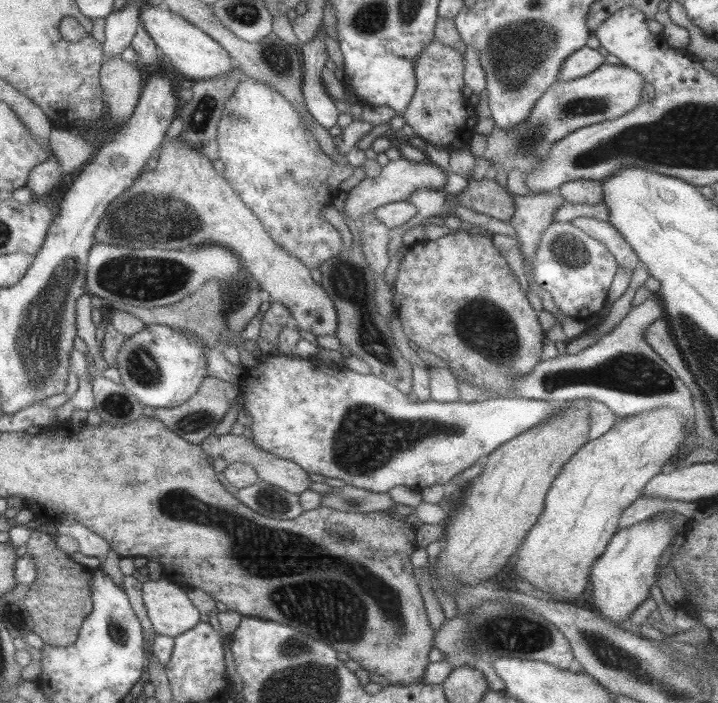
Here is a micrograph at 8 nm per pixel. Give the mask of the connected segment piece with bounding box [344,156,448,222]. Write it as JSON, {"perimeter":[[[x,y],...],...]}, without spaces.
{"perimeter":[[[401,156],[398,160],[389,161],[386,166],[383,166],[380,175],[366,177],[347,192],[344,211],[350,220],[358,222],[362,215],[372,213],[380,206],[407,200],[414,190],[443,188],[447,182],[447,172],[448,168],[440,168],[434,163],[409,161]]]}

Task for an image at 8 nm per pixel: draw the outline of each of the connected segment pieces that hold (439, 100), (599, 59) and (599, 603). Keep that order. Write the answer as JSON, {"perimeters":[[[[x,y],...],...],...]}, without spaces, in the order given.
{"perimeters":[[[[436,37],[420,51],[420,56],[416,58],[417,87],[410,104],[402,114],[405,122],[413,128],[416,137],[441,144],[444,150],[450,151],[470,144],[479,116],[462,93],[465,85],[464,72],[465,58],[462,58],[462,53],[442,44]]],[[[583,46],[568,56],[560,68],[560,76],[557,82],[566,82],[587,76],[599,68],[602,64],[607,63],[598,49]]],[[[667,511],[659,518],[650,517],[631,527],[619,529],[606,552],[593,564],[590,570],[590,582],[594,587],[593,605],[610,623],[628,627],[632,612],[639,606],[646,607],[646,601],[651,597],[650,588],[655,584],[658,562],[674,537],[672,514],[674,512]]]]}

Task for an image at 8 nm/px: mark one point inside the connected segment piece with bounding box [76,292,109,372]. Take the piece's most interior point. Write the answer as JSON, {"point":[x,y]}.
{"point":[86,329]}

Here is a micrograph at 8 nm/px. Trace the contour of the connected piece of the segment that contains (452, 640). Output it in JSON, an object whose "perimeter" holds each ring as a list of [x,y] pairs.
{"perimeter":[[[495,598],[484,601],[465,613],[446,619],[434,637],[435,647],[444,654],[452,668],[471,665],[477,660],[492,661],[495,658],[518,658],[541,660],[558,668],[568,670],[574,660],[568,639],[541,614],[508,599]]]}

